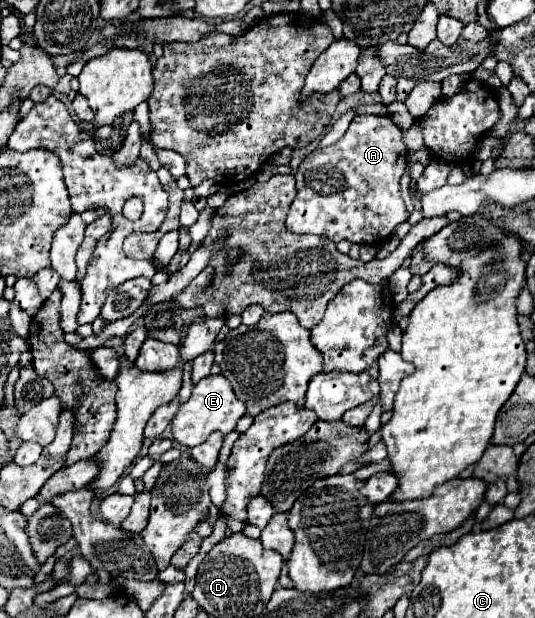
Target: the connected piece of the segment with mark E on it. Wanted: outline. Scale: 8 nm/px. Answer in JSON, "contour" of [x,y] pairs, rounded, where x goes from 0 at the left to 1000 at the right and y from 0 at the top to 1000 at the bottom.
{"contour":[[[407,605],[407,608],[385,608],[378,612],[370,621],[363,621],[359,641],[351,644],[351,650],[344,650],[333,663],[333,670],[321,680],[321,706],[333,718],[348,722],[348,725],[363,725],[370,718],[378,718],[385,712],[385,706],[393,706],[396,699],[415,699],[426,702],[437,696],[441,683],[456,673],[460,657],[441,644],[430,618]]]}

